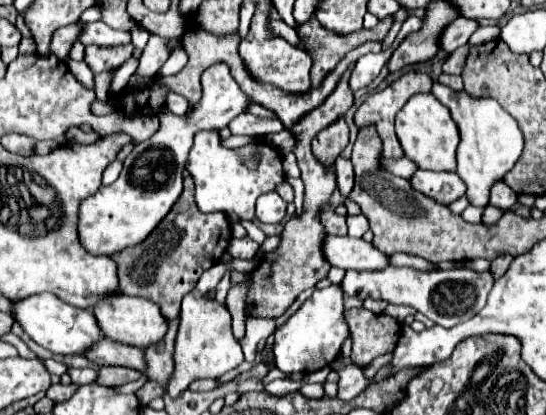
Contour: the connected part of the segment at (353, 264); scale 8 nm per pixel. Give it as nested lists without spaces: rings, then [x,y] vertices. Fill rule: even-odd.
[[[325,235],[321,245],[323,257],[331,267],[341,269],[355,269],[355,271],[377,271],[385,269],[387,255],[383,255],[379,249],[375,249],[371,243],[363,239],[353,237],[337,237],[337,235]]]

